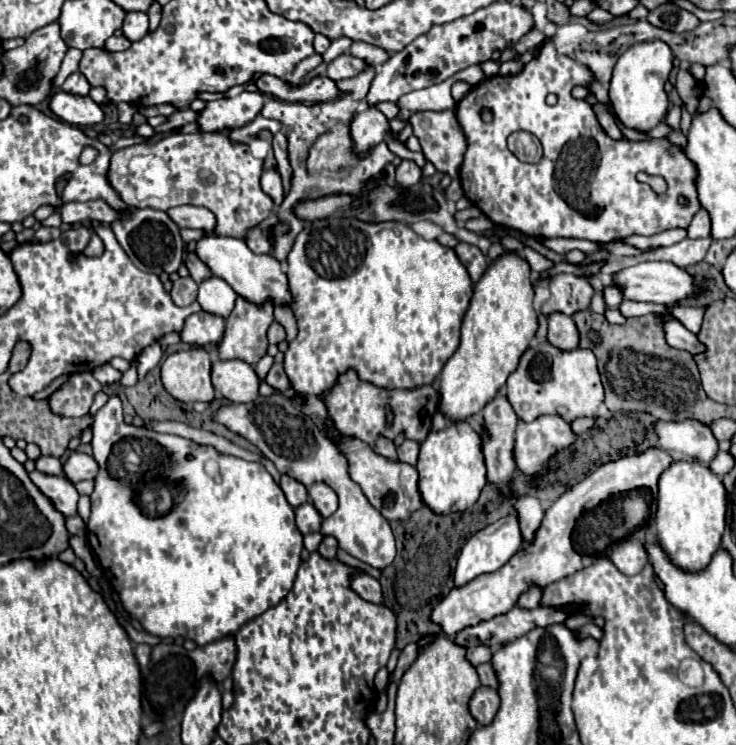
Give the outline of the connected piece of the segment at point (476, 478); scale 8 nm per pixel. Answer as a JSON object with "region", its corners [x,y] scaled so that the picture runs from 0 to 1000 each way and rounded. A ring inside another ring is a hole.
{"region":[[[617,566],[609,577],[584,580],[579,593],[571,601],[571,615],[565,623],[568,631],[568,660],[576,679],[590,690],[614,690],[639,682],[655,655],[660,652],[660,628],[658,609],[652,607],[652,585],[644,580],[636,566]]]}

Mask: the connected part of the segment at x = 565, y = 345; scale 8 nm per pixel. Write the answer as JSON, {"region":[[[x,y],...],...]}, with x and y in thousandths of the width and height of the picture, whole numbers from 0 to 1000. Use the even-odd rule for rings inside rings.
{"region":[[[753,419],[745,424],[745,459],[761,470],[785,467],[783,435],[774,424]]]}

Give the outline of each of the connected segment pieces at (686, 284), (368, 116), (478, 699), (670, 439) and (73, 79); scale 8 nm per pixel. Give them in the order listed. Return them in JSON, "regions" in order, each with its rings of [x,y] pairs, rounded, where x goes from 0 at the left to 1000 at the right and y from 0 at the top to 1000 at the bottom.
{"regions":[[[[870,352],[864,357],[840,362],[832,368],[829,381],[845,387],[848,403],[889,405],[889,408],[913,408],[913,405],[924,405],[932,400],[943,400],[951,387],[951,381],[946,381],[943,373],[932,362],[927,362],[910,352]]],[[[508,142],[492,153],[484,153],[478,166],[476,166],[476,177],[478,177],[478,188],[484,193],[484,204],[497,207],[505,196],[524,188],[527,174],[530,174],[527,161],[522,161],[522,153],[514,150]]],[[[652,921],[644,926],[639,942],[639,958],[644,961],[644,966],[658,974],[658,972],[666,972],[668,964],[674,961],[677,950],[679,950],[679,937],[677,937],[677,929],[671,923],[663,923],[663,921]]],[[[891,564],[889,583],[894,585],[894,596],[899,601],[940,615],[954,626],[962,626],[962,617],[973,612],[976,593],[967,585],[965,574],[959,569],[951,569],[948,564],[927,564],[927,566]]],[[[101,97],[90,105],[90,110],[84,113],[84,121],[87,123],[95,123],[95,126],[106,126],[106,129],[120,129],[120,121],[122,121],[122,113],[117,107],[114,99],[109,97]]]]}

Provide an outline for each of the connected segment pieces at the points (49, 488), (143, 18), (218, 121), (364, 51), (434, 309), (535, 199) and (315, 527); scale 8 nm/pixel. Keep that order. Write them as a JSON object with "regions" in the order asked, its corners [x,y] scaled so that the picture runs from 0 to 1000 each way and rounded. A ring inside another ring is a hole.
{"regions":[[[[46,631],[41,634],[43,647],[71,671],[76,685],[82,685],[87,693],[103,693],[106,679],[106,660],[101,650],[87,639],[60,639],[57,634]]],[[[174,16],[166,32],[166,46],[177,56],[196,51],[201,46],[201,19],[198,16]]],[[[329,123],[321,132],[299,132],[283,137],[280,148],[272,150],[269,166],[274,177],[296,177],[302,172],[326,172],[345,161],[359,142],[353,123]]],[[[478,56],[476,72],[495,81],[497,86],[503,86],[508,91],[516,91],[530,78],[530,72],[522,64],[514,64],[514,62],[505,62],[497,56]]],[[[473,293],[432,295],[432,298],[418,301],[405,314],[399,333],[391,341],[391,381],[394,381],[394,395],[397,395],[394,411],[402,424],[402,435],[405,435],[405,451],[391,462],[391,478],[386,481],[389,502],[394,507],[394,515],[402,521],[402,526],[432,532],[435,537],[448,521],[459,515],[459,505],[467,502],[470,497],[484,497],[489,510],[503,513],[514,521],[524,521],[524,523],[535,523],[535,521],[560,523],[576,515],[590,515],[601,491],[606,489],[611,475],[617,475],[617,470],[622,467],[625,432],[641,400],[641,376],[614,333],[606,333],[595,328],[592,322],[576,322],[552,301],[527,301],[527,298],[524,301],[495,301],[492,295],[473,295]]],[[[750,56],[739,59],[736,64],[736,72],[734,78],[728,81],[720,81],[712,94],[701,102],[671,102],[671,105],[660,105],[655,113],[644,115],[636,129],[630,134],[625,134],[622,140],[622,161],[633,177],[633,185],[636,185],[636,201],[630,207],[630,217],[628,217],[628,226],[625,226],[625,244],[628,244],[628,252],[630,252],[630,263],[644,274],[649,277],[671,301],[682,301],[682,303],[690,303],[690,306],[698,306],[698,309],[707,309],[712,311],[715,317],[723,317],[723,319],[791,319],[791,322],[804,322],[804,325],[813,325],[813,328],[826,328],[826,325],[840,325],[840,322],[848,322],[851,317],[859,317],[859,314],[872,314],[872,317],[886,317],[886,314],[894,314],[894,311],[902,311],[902,309],[910,309],[910,306],[935,306],[940,290],[951,282],[951,271],[948,271],[948,258],[946,258],[946,239],[948,239],[948,231],[946,231],[946,223],[940,215],[935,215],[935,209],[929,207],[929,201],[918,193],[913,193],[908,185],[883,185],[883,188],[832,188],[813,166],[807,150],[804,150],[804,142],[796,137],[796,134],[783,134],[774,129],[774,121],[780,115],[796,115],[799,110],[804,110],[804,97],[785,86],[783,81],[766,75],[766,72],[758,72],[755,64],[750,62]],[[745,126],[755,126],[758,129],[758,137],[753,142],[745,142],[742,140],[742,129]],[[663,145],[668,150],[668,161],[666,164],[658,164],[655,161],[655,148]],[[701,174],[715,174],[720,180],[726,180],[734,191],[736,191],[736,199],[739,199],[739,207],[734,212],[731,220],[715,220],[715,217],[707,217],[690,199],[688,199],[688,185],[690,180],[701,177]],[[867,231],[878,231],[883,236],[899,236],[905,244],[908,244],[908,255],[905,260],[891,260],[880,247],[872,247],[864,242],[864,234]],[[924,263],[932,263],[938,268],[935,277],[924,277],[921,266]]],[[[421,671],[402,682],[402,703],[405,703],[405,711],[410,717],[432,714],[435,711],[435,701],[438,701],[438,693],[435,693],[435,687],[429,685],[429,679]]]]}

